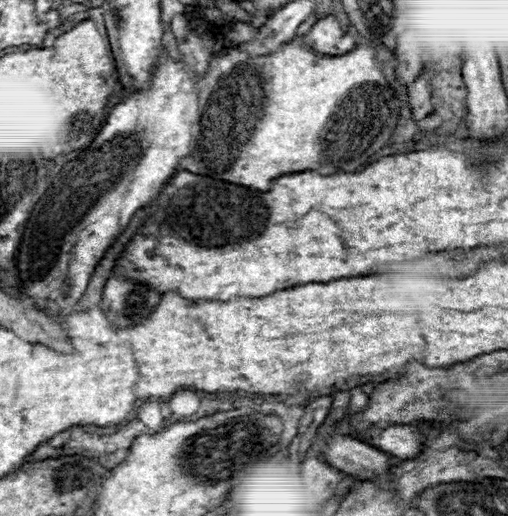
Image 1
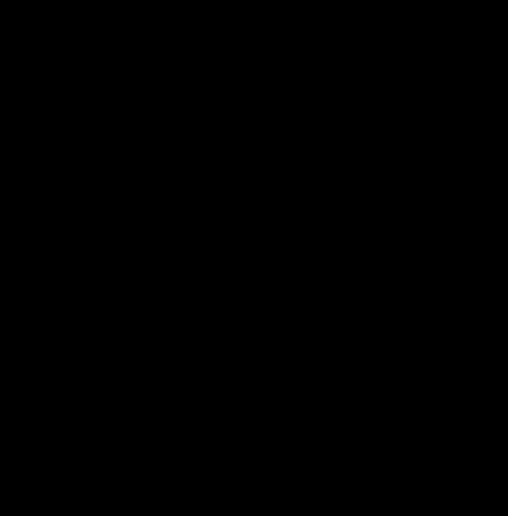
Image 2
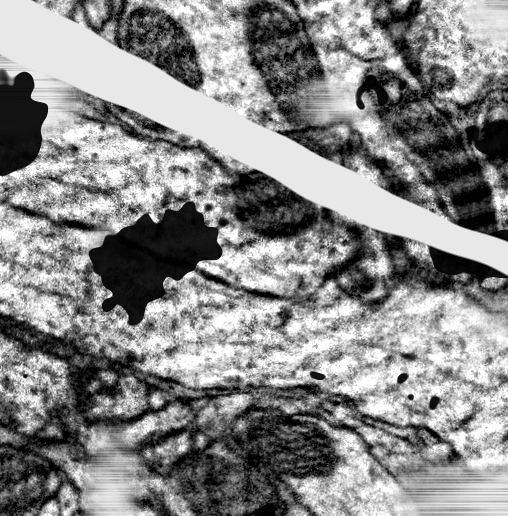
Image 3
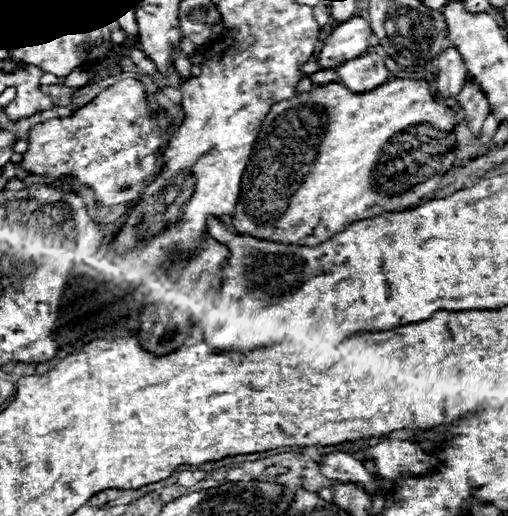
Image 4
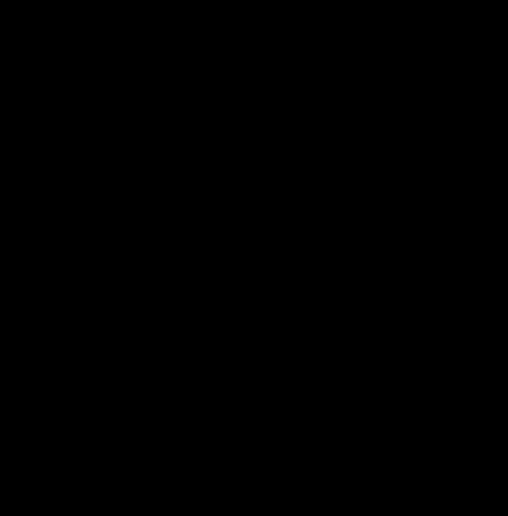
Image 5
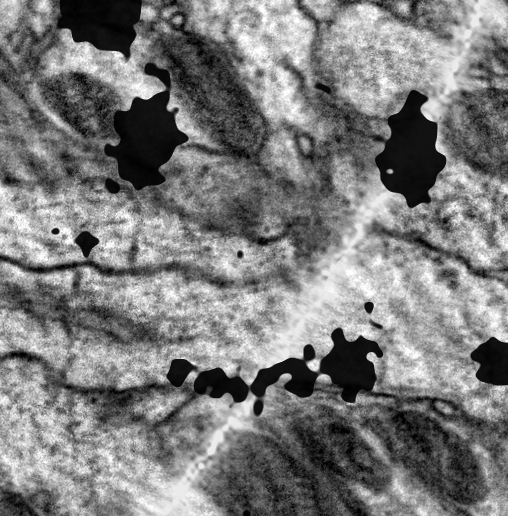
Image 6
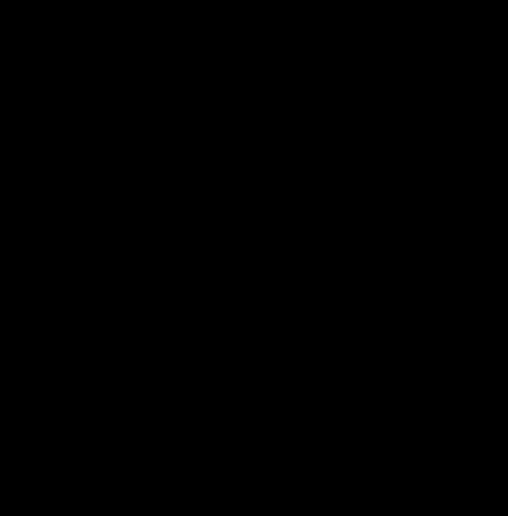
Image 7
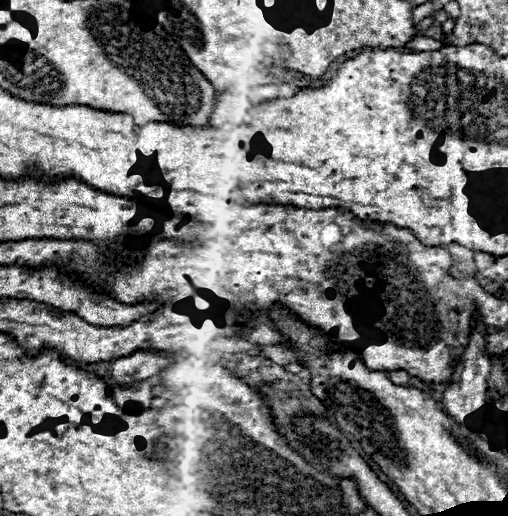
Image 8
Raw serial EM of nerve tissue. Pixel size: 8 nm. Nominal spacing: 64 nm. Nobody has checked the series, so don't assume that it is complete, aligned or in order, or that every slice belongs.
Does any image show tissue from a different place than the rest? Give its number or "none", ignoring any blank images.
none

